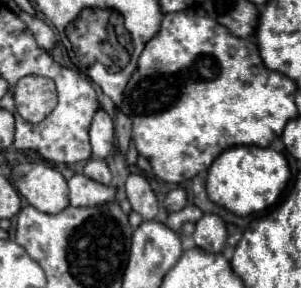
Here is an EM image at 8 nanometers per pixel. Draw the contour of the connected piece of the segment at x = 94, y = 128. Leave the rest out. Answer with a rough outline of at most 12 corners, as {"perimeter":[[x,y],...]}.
{"perimeter":[[101,109],[89,129],[93,157],[109,159],[115,149],[111,117]]}

